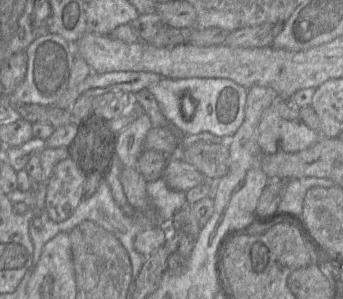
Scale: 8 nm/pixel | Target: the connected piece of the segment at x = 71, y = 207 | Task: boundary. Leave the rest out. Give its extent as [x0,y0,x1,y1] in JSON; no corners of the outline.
[45,156,86,222]

